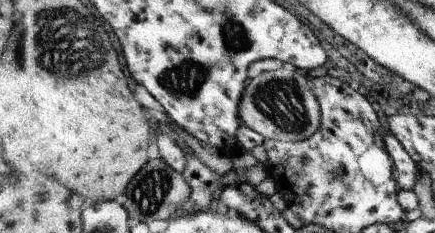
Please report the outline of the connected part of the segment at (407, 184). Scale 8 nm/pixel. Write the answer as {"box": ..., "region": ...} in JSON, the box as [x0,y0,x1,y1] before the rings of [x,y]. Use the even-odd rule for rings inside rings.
{"box":[384,135,417,191],"region":[[[384,135],[386,150],[392,155],[395,164],[395,176],[399,190],[413,191],[417,181],[416,163],[405,151],[395,136]]]}

